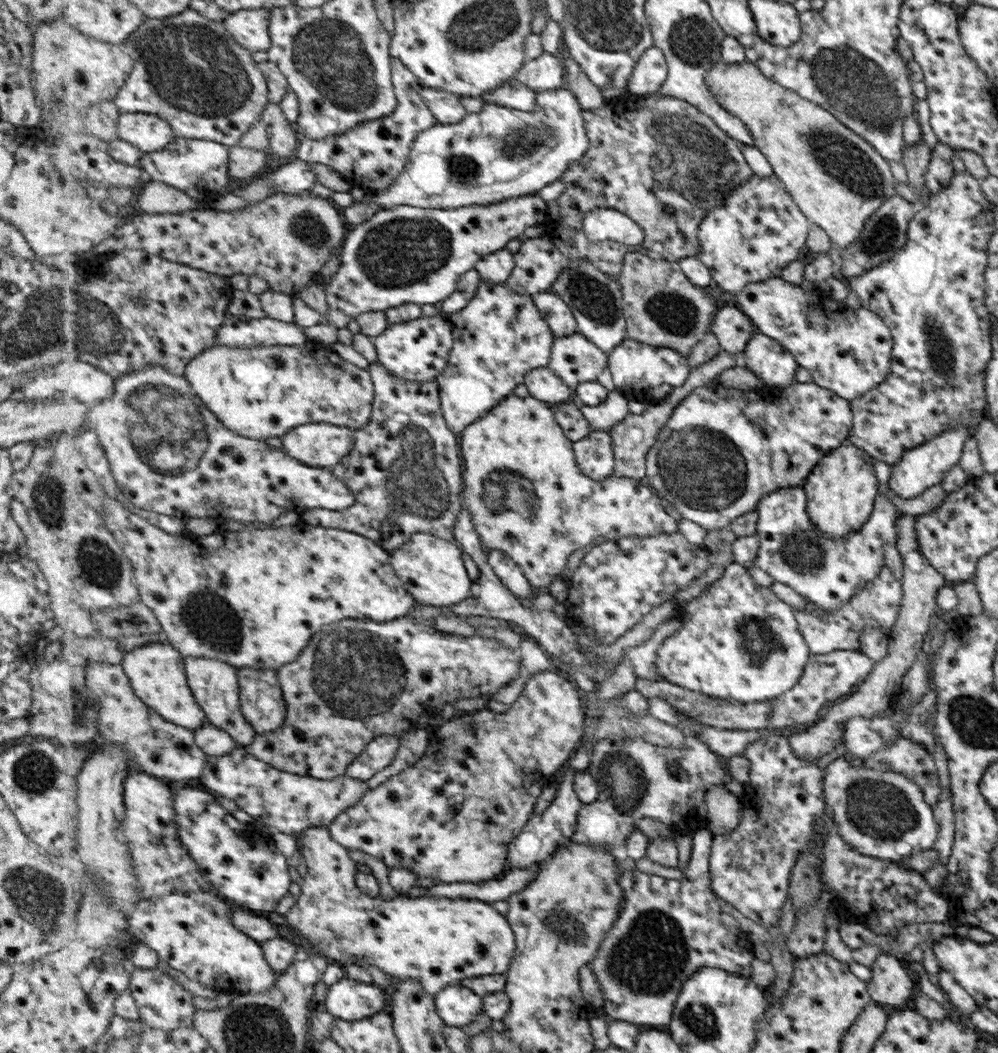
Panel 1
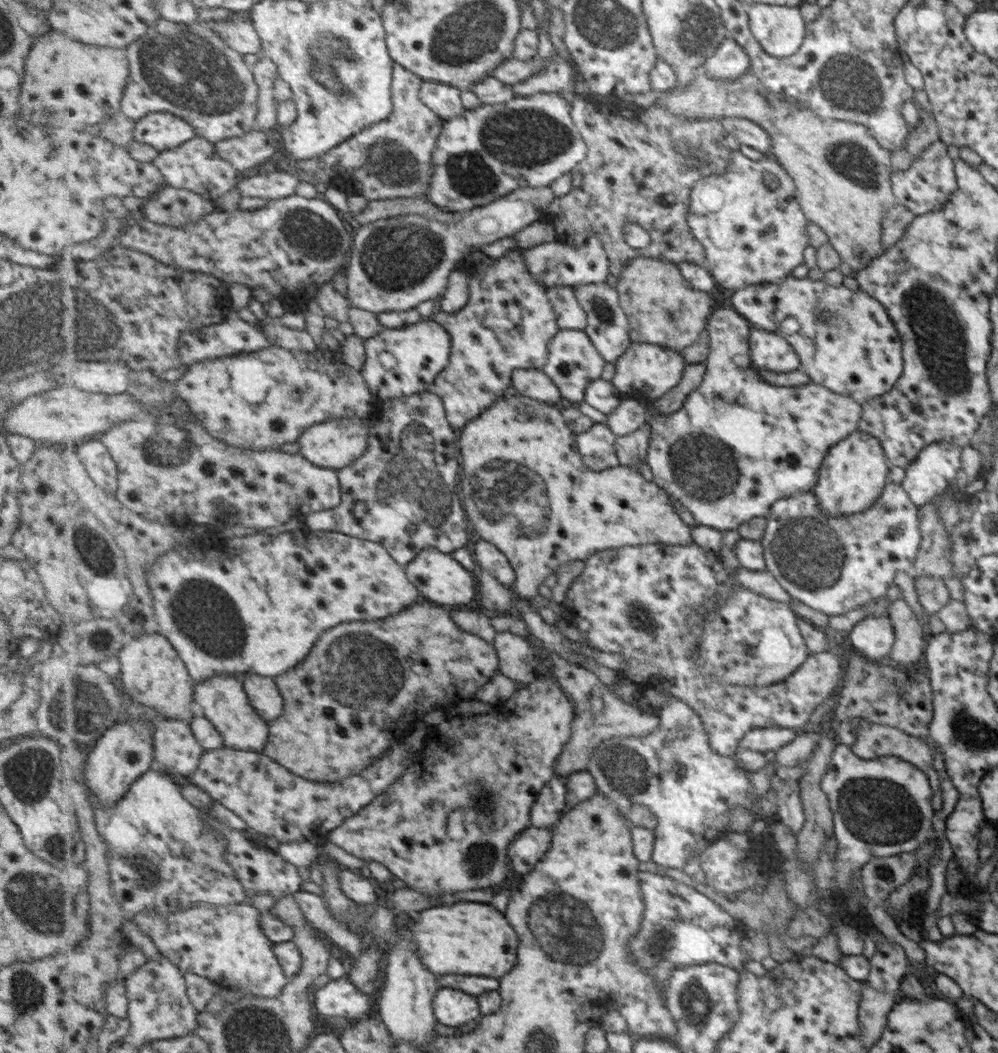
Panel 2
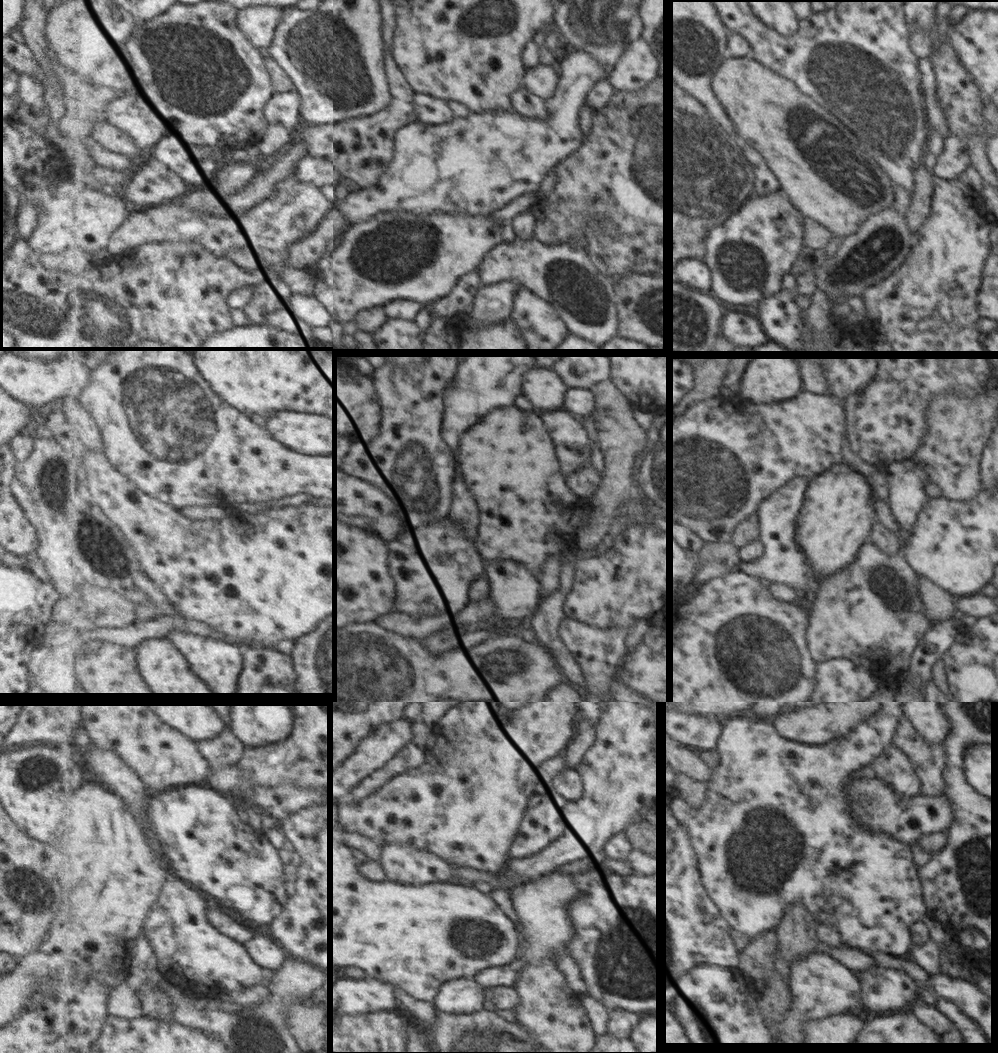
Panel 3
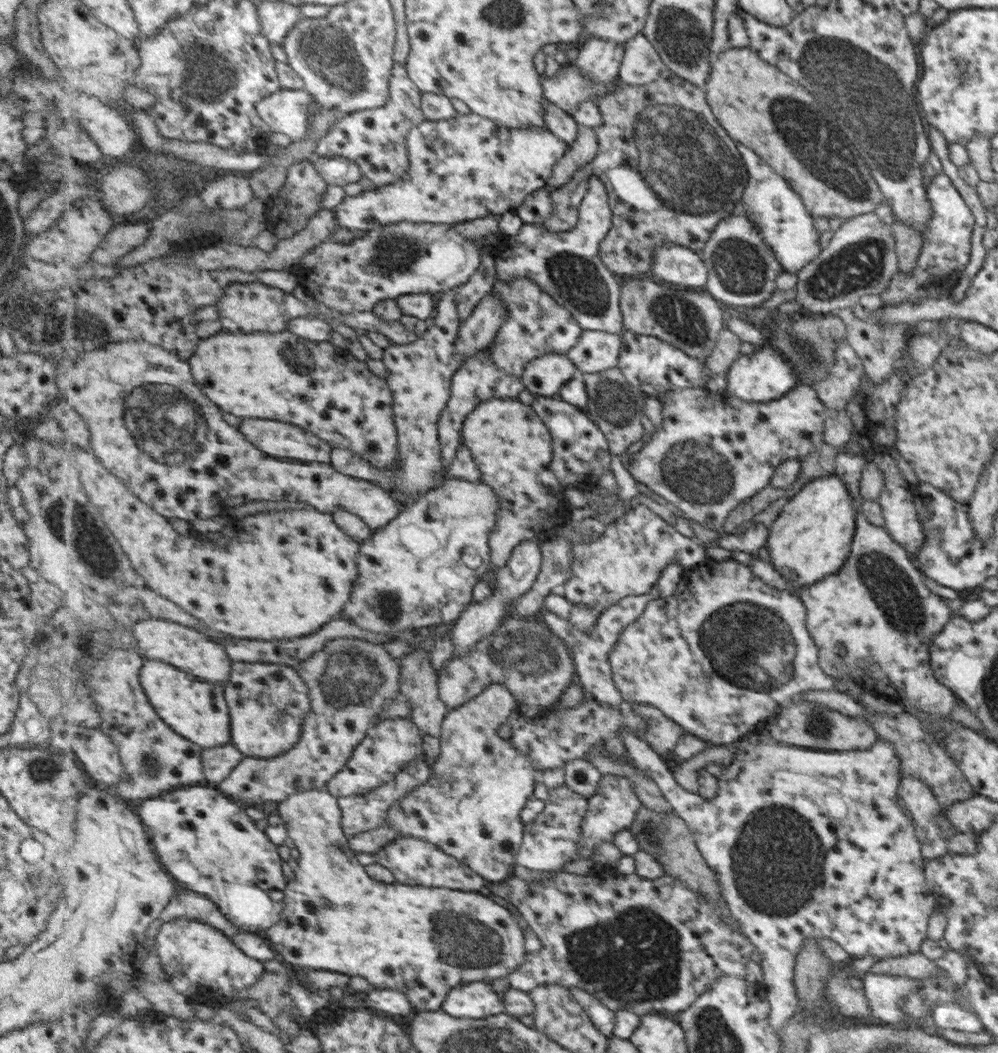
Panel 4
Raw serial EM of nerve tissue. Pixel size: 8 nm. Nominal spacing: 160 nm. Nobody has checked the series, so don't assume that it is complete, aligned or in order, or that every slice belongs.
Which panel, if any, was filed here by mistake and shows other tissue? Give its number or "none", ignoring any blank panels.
none

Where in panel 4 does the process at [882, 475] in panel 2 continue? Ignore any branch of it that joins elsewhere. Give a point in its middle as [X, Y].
[812, 537]

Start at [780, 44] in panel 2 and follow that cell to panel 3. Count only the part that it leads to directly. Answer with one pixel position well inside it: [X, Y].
[775, 11]

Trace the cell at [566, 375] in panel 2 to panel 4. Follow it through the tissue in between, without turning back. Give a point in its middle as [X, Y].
[598, 351]

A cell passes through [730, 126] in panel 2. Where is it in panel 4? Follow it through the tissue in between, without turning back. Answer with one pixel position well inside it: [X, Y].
[682, 21]

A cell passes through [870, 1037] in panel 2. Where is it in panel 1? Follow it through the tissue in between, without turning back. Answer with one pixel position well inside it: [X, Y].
[856, 1047]

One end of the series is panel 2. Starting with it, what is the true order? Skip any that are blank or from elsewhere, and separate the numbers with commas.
2, 1, 3, 4

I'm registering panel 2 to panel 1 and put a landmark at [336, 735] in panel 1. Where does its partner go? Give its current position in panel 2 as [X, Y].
[336, 735]

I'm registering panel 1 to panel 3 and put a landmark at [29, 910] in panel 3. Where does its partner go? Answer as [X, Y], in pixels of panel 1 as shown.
[33, 908]

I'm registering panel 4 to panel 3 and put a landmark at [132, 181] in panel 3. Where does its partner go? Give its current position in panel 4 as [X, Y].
[122, 190]

